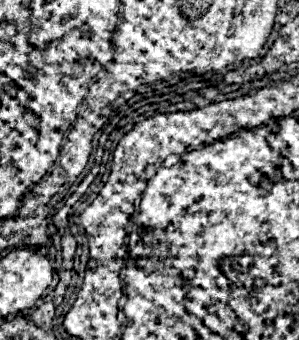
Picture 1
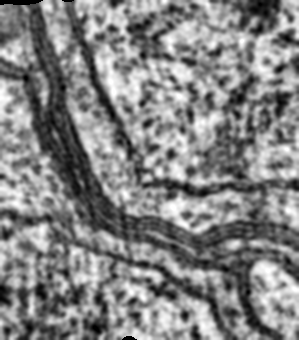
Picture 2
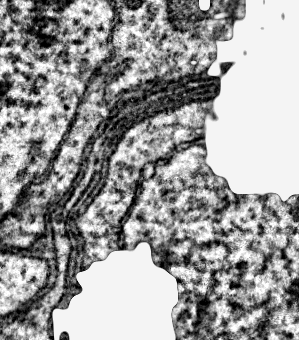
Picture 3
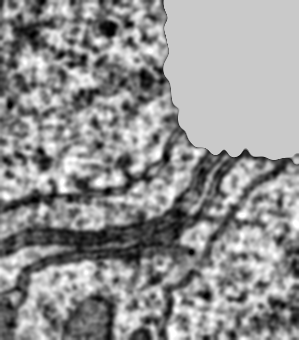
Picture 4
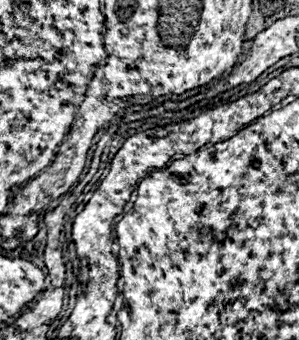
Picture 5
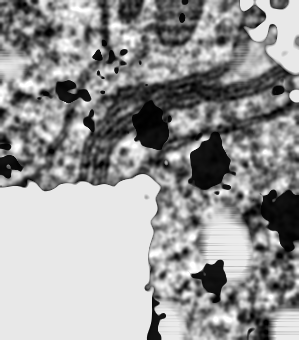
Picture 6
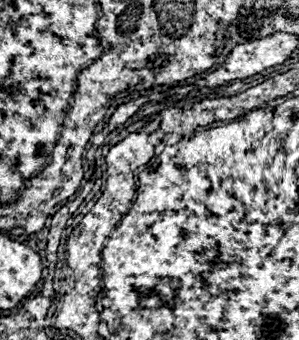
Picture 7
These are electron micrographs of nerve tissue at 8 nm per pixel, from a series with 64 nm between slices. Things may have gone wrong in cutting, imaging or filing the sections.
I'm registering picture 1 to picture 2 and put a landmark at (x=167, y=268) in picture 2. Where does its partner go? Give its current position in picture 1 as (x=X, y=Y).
(x=48, y=180)

